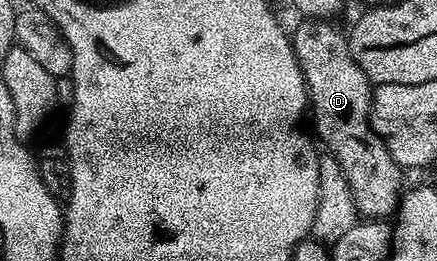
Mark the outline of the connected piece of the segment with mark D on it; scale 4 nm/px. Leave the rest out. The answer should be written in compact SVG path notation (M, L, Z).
M302 19L299 22L292 29L294 54L306 80L312 113L314 109L317 140L322 140L326 144L325 152L340 163L342 177L348 179L359 214L366 219L389 218L402 199L404 170L392 159L388 147L370 125L375 86L360 63L356 63L347 34L343 30L341 33L333 20Z

